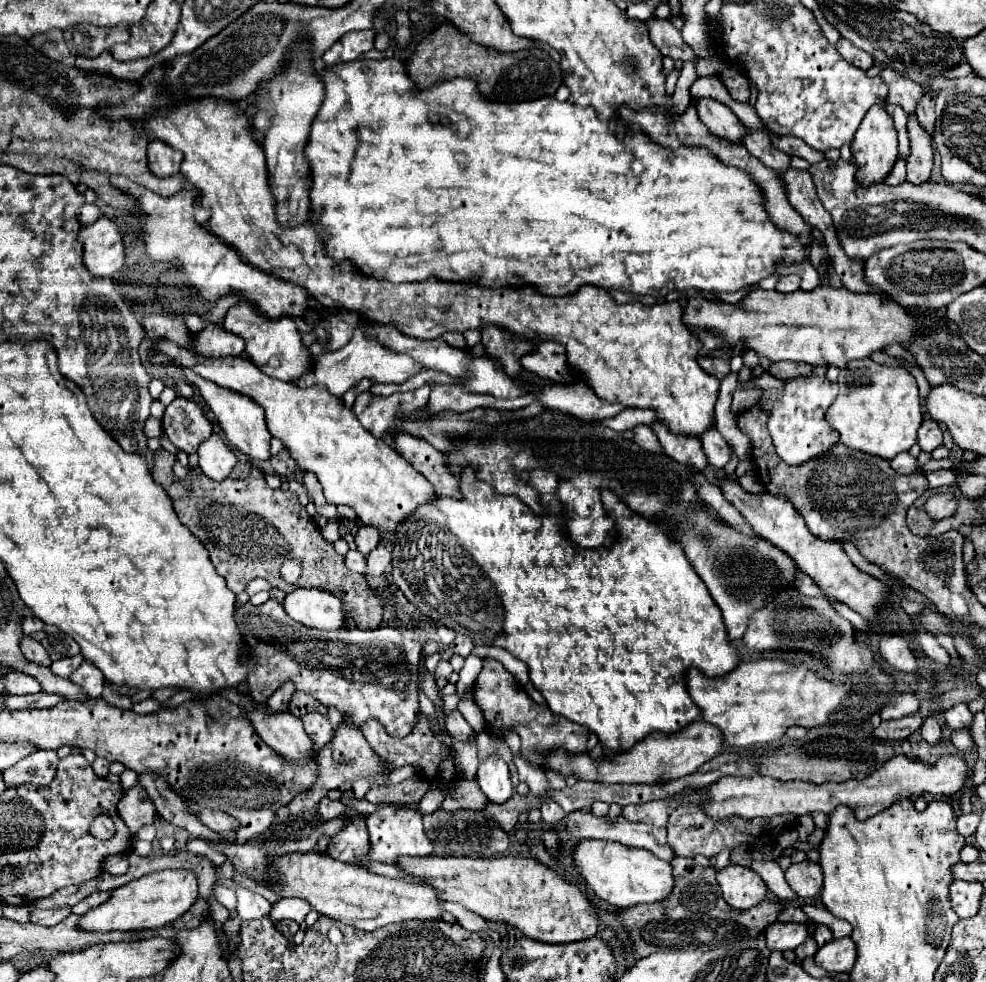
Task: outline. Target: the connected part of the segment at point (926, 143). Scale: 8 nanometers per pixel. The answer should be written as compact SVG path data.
M907 115L907 135L911 141L911 153L907 155L907 181L911 183L925 183L933 169L933 139L931 135L919 125L917 115Z

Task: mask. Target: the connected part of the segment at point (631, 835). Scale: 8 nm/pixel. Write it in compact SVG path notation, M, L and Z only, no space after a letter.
M573 811L565 817L565 829L567 833L571 833L577 839L605 839L605 841L619 841L623 845L633 845L633 847L643 847L647 851L651 851L653 855L657 855L663 861L669 861L675 853L673 849L667 845L667 831L653 827L653 825L645 825L645 823L631 823L627 821L623 815L609 819L605 817L597 817L591 811Z

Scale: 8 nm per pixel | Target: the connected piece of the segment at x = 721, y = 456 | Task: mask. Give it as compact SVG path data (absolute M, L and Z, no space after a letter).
M713 427L709 429L707 433L703 433L699 437L701 445L703 445L703 451L707 455L707 461L717 467L717 469L723 469L729 461L729 455L731 455L731 449L727 447L727 441L721 437L721 433Z

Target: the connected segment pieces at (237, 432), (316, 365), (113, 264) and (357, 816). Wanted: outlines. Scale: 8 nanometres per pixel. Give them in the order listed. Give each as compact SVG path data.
M185 369L185 379L201 393L201 397L205 399L205 403L209 405L209 409L213 411L219 427L225 431L225 437L229 439L229 443L233 447L237 447L241 453L245 453L249 459L269 459L269 441L271 441L271 433L267 429L265 423L265 415L263 415L263 407L259 407L255 401L251 401L251 397L235 393L231 389L225 389L221 385L215 385L213 381L207 381L199 375L195 375L191 369Z
M365 321L361 325L357 325L355 331L353 331L351 341L345 347L337 349L337 351L327 351L321 345L311 345L309 351L313 355L313 367L307 373L303 373L301 377L297 377L295 385L297 387L325 385L331 395L341 397L347 389L355 387L355 383L359 383L361 379L369 379L373 383L405 383L409 377L423 371L423 365L419 365L411 357L395 353L395 351L387 349L385 345L381 345L375 339L371 341L365 333L365 327L367 327Z
M99 217L93 225L81 227L79 231L79 239L83 241L83 263L87 265L87 269L95 275L95 277L111 277L115 275L123 263L125 263L125 243L123 243L123 235L119 231L119 227L109 219L109 217Z
M351 805L345 807L341 817L345 817L347 823L337 835L331 837L327 855L337 861L355 865L361 857L367 857L367 825L363 815Z

